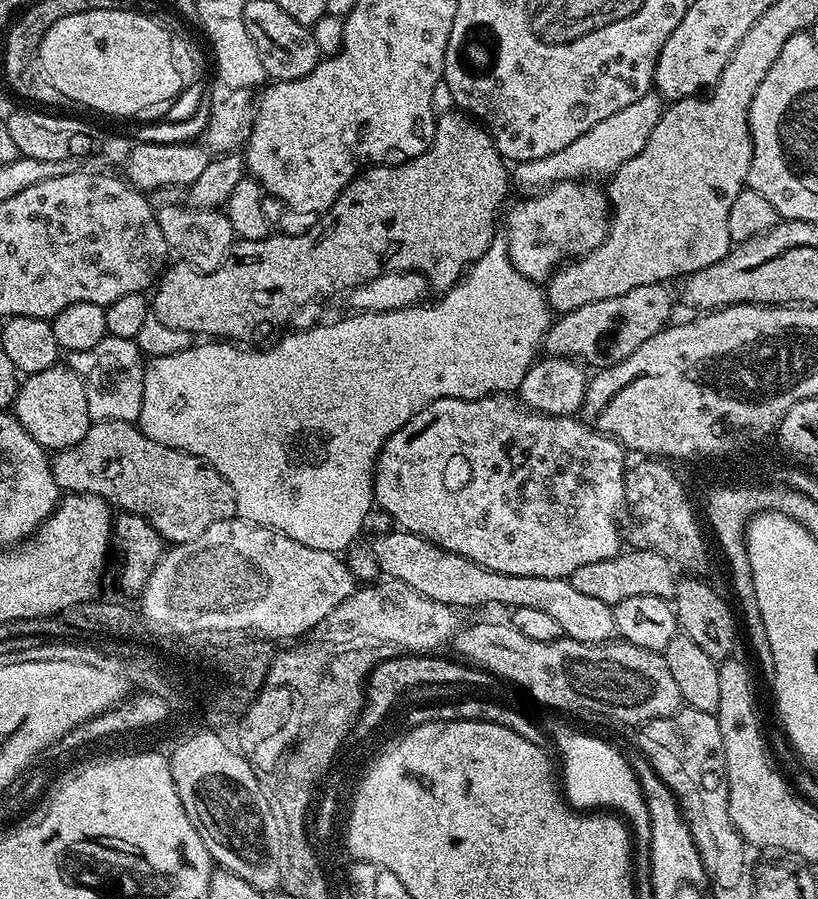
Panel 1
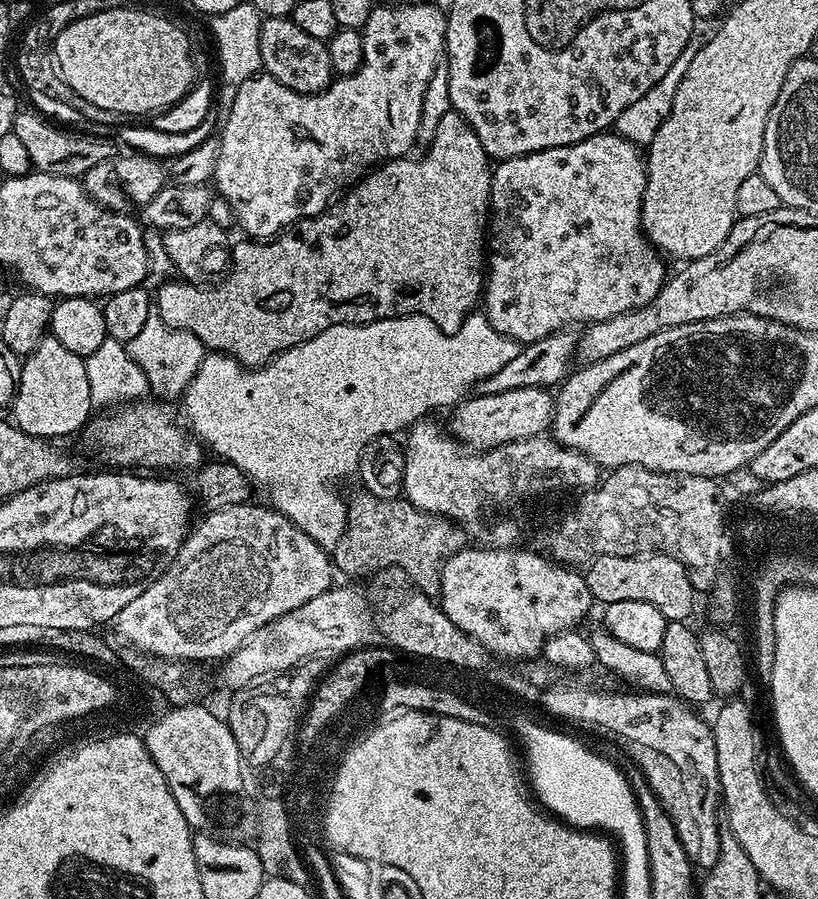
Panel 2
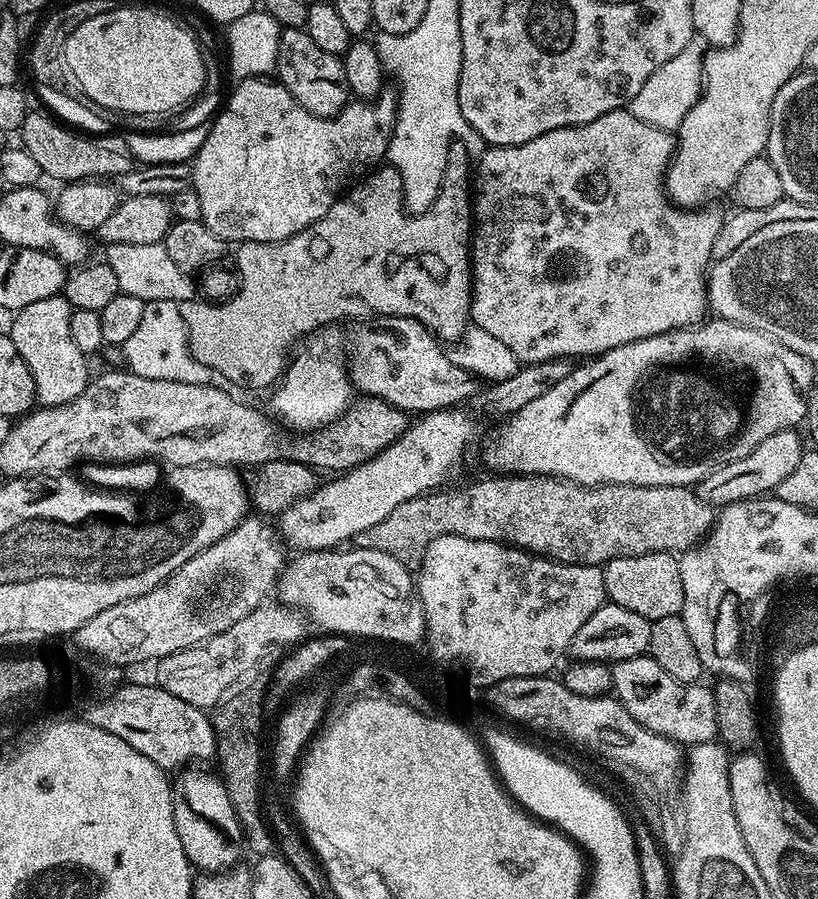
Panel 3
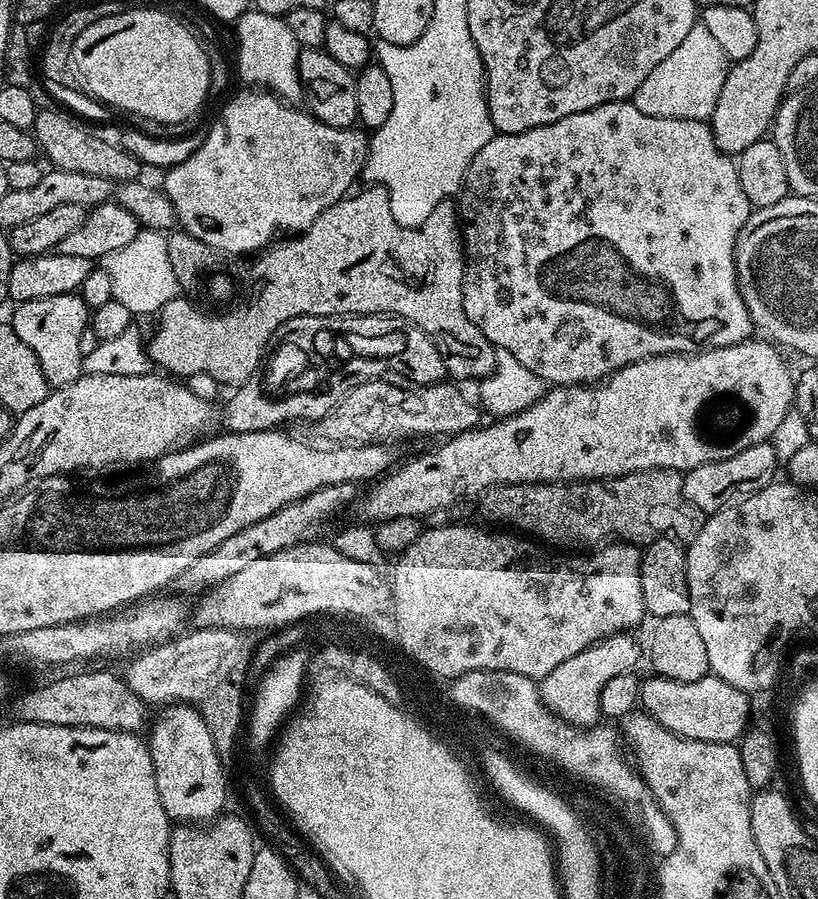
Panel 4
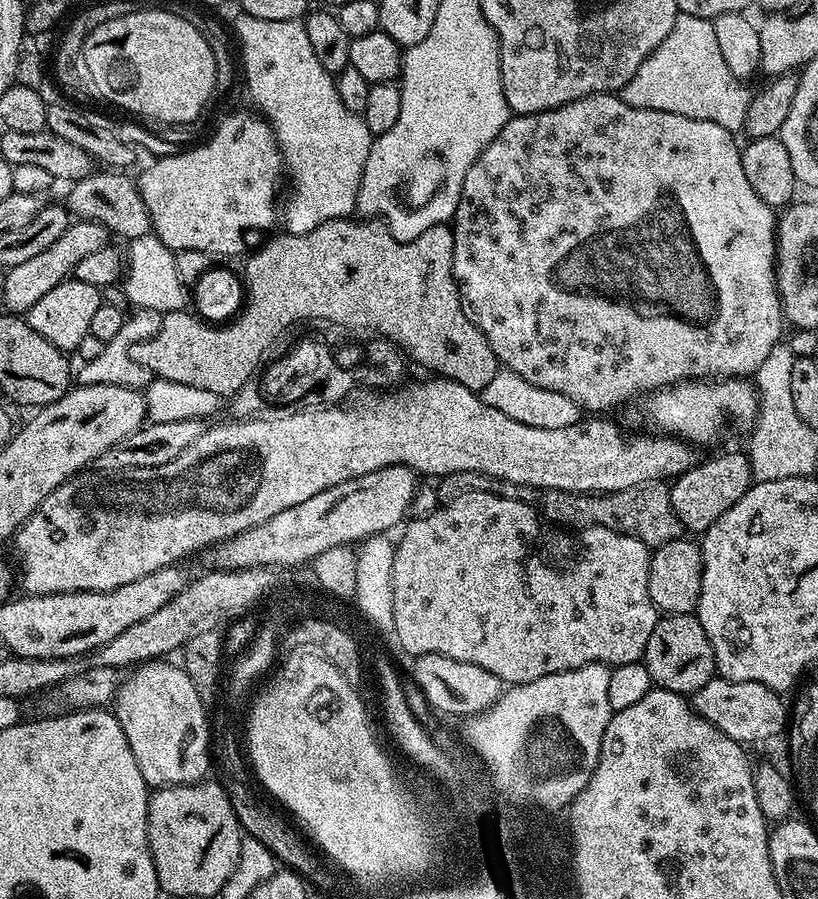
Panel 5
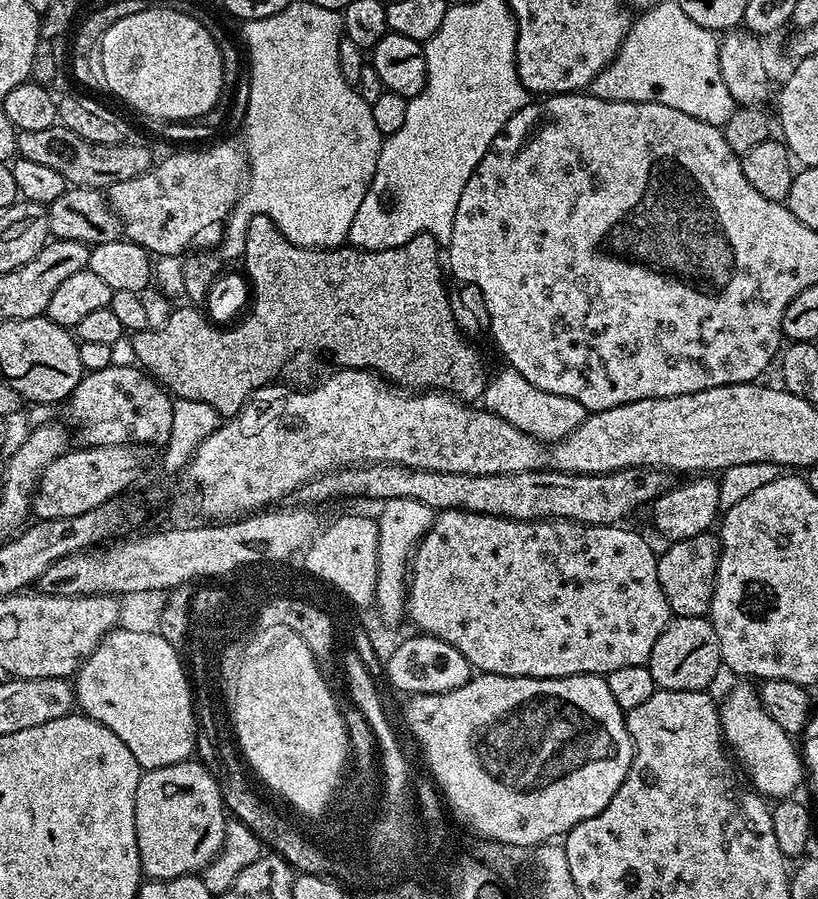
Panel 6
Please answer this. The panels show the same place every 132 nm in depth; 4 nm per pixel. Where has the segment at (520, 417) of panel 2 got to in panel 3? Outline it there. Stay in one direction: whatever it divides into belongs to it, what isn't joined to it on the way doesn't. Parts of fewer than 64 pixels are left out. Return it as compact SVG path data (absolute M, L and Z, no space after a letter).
M450 407L444 409L438 409L436 412L426 412L423 413L419 418L413 419L411 423L409 423L407 430L395 440L390 446L386 446L386 450L382 450L378 453L374 458L370 458L366 462L362 462L356 468L350 468L346 472L341 472L339 474L333 475L331 478L325 479L328 480L321 483L316 489L313 490L309 494L309 496L303 496L301 500L296 500L289 508L282 510L278 514L278 520L280 520L280 528L278 524L278 535L283 541L285 545L289 549L295 550L297 553L301 552L323 552L325 550L336 550L341 546L347 545L349 542L347 540L352 540L355 536L360 536L363 532L371 533L373 530L379 529L380 524L387 518L395 508L398 506L402 506L402 502L410 502L414 498L418 498L419 496L431 493L433 490L439 489L441 486L447 485L444 484L448 479L451 478L452 475L455 474L456 471L459 470L460 467L464 464L464 455L467 454L468 451L471 450L472 447L475 446L476 443L479 445L481 443L480 440L480 424L475 420L474 417L471 416L468 412L463 412L464 408Z

